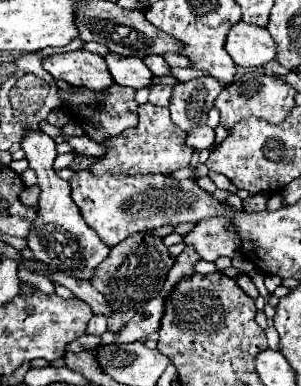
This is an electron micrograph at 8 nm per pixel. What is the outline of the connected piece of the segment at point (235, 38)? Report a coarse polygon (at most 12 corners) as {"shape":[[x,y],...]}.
{"shape":[[237,22],[225,50],[237,66],[263,66],[275,58],[265,28]]}

